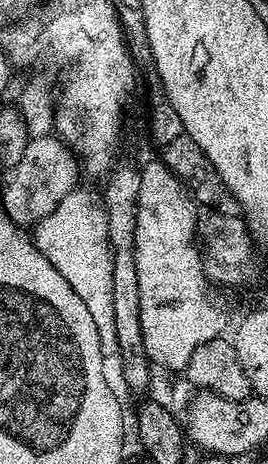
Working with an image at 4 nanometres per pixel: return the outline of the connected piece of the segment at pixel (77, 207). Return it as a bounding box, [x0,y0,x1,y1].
[33,188,114,348]

